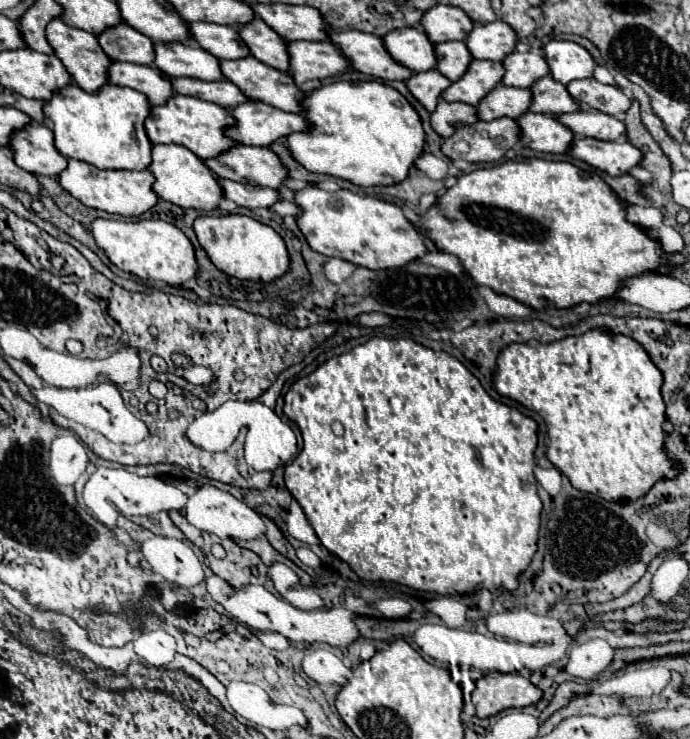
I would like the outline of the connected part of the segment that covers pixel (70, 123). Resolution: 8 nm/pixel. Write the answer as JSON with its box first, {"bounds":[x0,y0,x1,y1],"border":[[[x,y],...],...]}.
{"bounds":[42,84,152,170],"border":[[[68,84],[66,88],[54,92],[50,100],[44,102],[42,112],[46,120],[52,124],[54,146],[62,156],[84,160],[100,170],[146,170],[150,166],[152,144],[144,132],[144,120],[150,112],[150,102],[144,94],[114,84],[104,84],[98,92],[84,92],[76,84]]]}

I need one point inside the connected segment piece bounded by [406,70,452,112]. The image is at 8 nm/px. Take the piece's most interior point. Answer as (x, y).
(426, 87)

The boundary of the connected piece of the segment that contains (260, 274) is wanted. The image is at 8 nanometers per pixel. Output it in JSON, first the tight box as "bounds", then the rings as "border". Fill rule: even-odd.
{"bounds":[192,214,290,282],"border":[[[226,214],[226,216],[198,216],[192,224],[200,246],[206,250],[208,258],[220,272],[240,278],[240,280],[256,280],[256,282],[272,282],[274,278],[288,272],[290,258],[284,246],[284,240],[266,224],[242,216],[242,214]]]}

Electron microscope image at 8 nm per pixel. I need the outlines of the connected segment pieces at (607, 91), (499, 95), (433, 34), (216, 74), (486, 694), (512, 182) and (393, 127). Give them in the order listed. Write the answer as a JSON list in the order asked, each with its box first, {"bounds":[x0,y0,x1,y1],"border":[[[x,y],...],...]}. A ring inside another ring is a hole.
[{"bounds":[566,78,630,116],"border":[[[594,78],[572,80],[566,84],[566,88],[574,100],[580,100],[580,104],[590,106],[604,114],[616,116],[630,108],[630,98],[624,96],[622,90],[618,90],[616,86],[600,84]]]},{"bounds":[476,84,532,120],"border":[[[498,84],[480,100],[476,108],[478,120],[492,120],[492,118],[520,118],[524,112],[528,112],[532,94],[524,88],[510,88],[504,84]]]},{"bounds":[420,4,474,44],"border":[[[436,4],[422,14],[420,26],[424,28],[428,40],[436,44],[446,40],[464,40],[474,22],[456,6]]]},{"bounds":[154,42,224,80],"border":[[[154,42],[154,66],[174,78],[224,80],[218,58],[194,42]]]},{"bounds":[472,674,542,718],"border":[[[494,674],[494,676],[482,676],[476,680],[476,688],[472,692],[472,704],[476,706],[478,718],[494,716],[506,708],[524,708],[532,706],[542,698],[542,690],[536,688],[528,678],[520,674]]]},{"bounds":[416,158,666,310],"border":[[[528,158],[528,160],[506,160],[498,166],[492,168],[480,168],[468,174],[458,176],[458,182],[448,188],[442,196],[438,196],[436,204],[432,204],[424,214],[420,214],[420,224],[416,226],[424,238],[432,240],[434,246],[440,252],[446,254],[454,254],[460,264],[464,266],[464,270],[472,276],[472,280],[476,280],[476,284],[480,286],[488,286],[498,294],[506,294],[534,310],[540,310],[546,302],[558,306],[558,308],[570,308],[576,306],[580,302],[598,302],[602,298],[612,296],[618,288],[620,288],[620,280],[642,274],[642,272],[650,272],[650,270],[658,270],[660,266],[666,264],[664,250],[662,246],[648,238],[646,232],[642,232],[642,228],[630,224],[628,220],[624,220],[624,204],[618,200],[618,196],[608,188],[608,184],[598,176],[598,174],[588,174],[576,166],[572,166],[570,162],[550,162],[550,160],[540,160],[540,158]]]},{"bounds":[284,80,426,186],"border":[[[338,80],[338,82],[322,84],[320,88],[304,94],[302,114],[308,122],[308,128],[302,132],[292,132],[284,140],[290,156],[310,172],[330,174],[348,180],[356,186],[384,186],[384,184],[394,184],[404,180],[426,144],[420,116],[412,108],[412,104],[398,90],[376,80],[356,82],[356,84]]]}]

